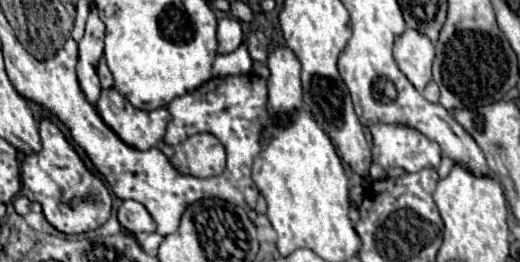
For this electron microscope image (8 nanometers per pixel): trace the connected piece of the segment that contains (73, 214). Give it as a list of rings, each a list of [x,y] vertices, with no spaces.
[[[41,119],[39,135],[41,151],[27,155],[21,165],[21,193],[31,203],[39,203],[45,219],[61,233],[85,233],[101,227],[109,219],[113,203],[105,183],[85,167],[83,159],[53,121]]]

